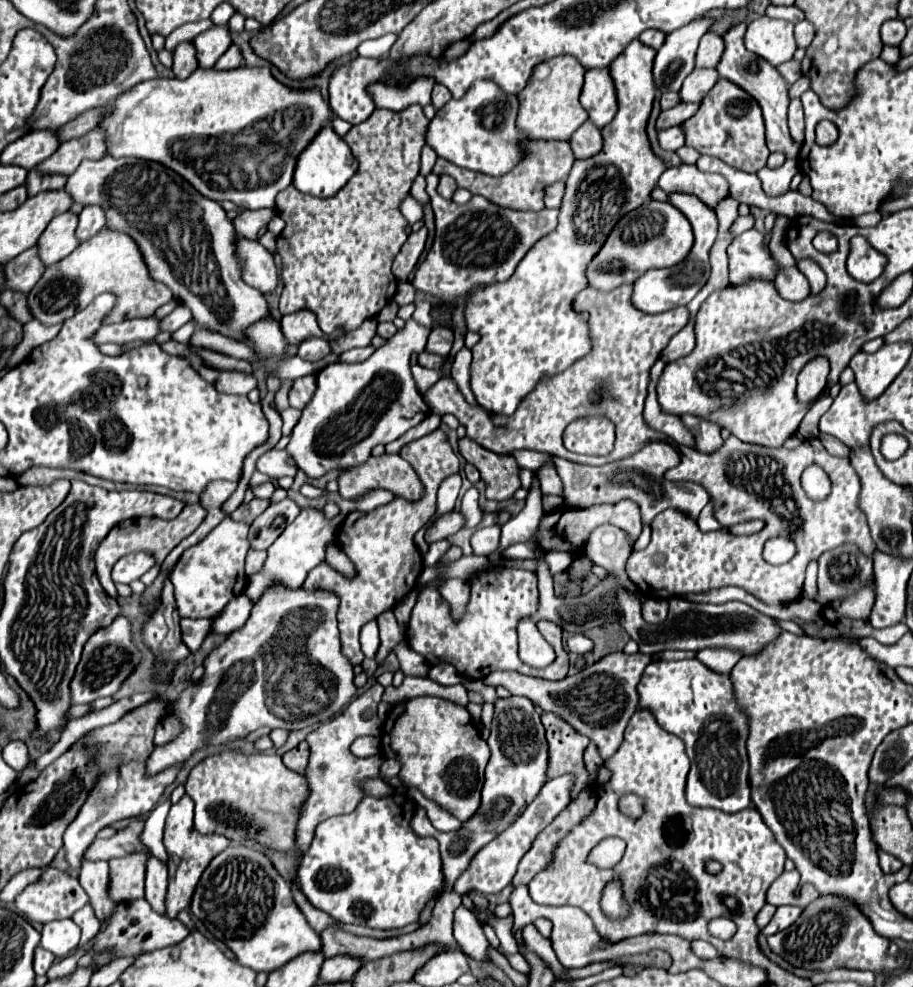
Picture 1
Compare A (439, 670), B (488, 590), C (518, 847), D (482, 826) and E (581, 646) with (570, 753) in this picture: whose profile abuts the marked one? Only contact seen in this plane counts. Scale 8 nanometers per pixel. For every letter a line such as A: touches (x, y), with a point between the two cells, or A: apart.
A: apart
B: apart
C: touches (572, 776)
D: touches (548, 746)
E: apart

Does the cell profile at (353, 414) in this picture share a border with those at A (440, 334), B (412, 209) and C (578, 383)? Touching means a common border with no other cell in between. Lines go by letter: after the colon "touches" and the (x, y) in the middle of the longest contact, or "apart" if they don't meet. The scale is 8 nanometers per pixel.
A: touches (427, 339)
B: apart
C: touches (426, 403)

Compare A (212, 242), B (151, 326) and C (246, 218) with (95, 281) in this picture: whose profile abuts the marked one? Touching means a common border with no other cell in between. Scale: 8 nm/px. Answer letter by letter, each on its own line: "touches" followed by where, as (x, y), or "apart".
A: touches (143, 259)
B: touches (129, 319)
C: apart

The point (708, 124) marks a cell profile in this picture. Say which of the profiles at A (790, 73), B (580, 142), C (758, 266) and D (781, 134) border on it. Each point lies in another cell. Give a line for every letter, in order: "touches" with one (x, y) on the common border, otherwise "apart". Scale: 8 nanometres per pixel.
A: apart
B: apart
C: apart
D: touches (757, 103)

